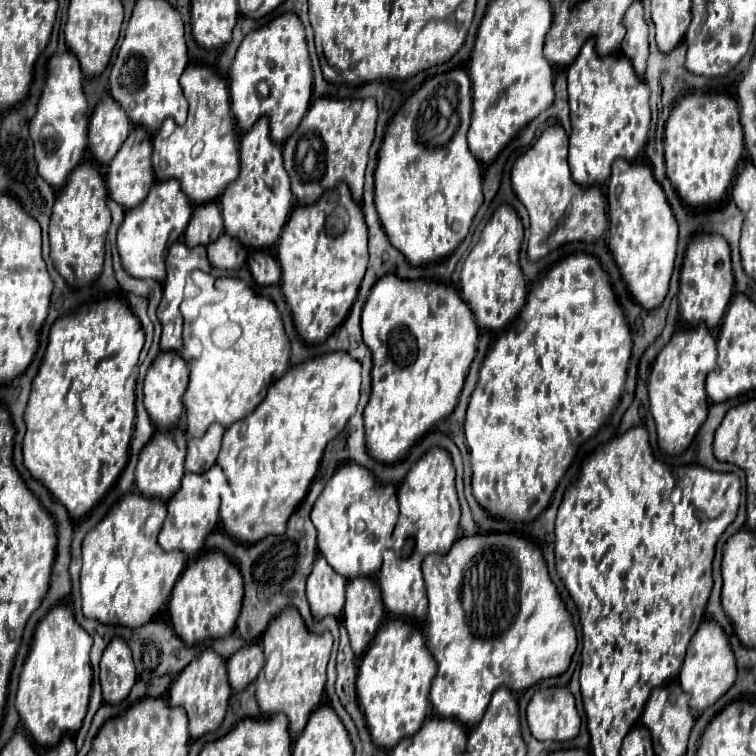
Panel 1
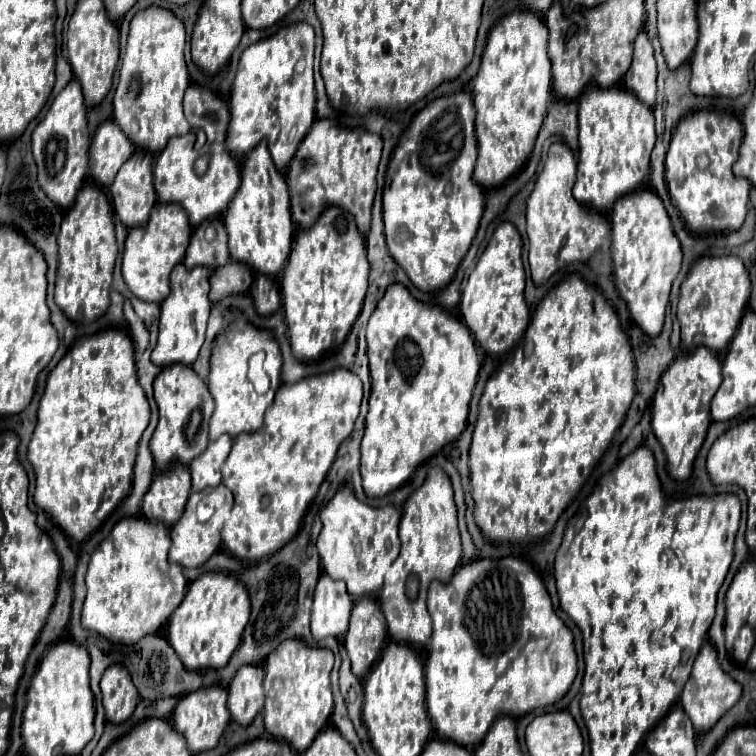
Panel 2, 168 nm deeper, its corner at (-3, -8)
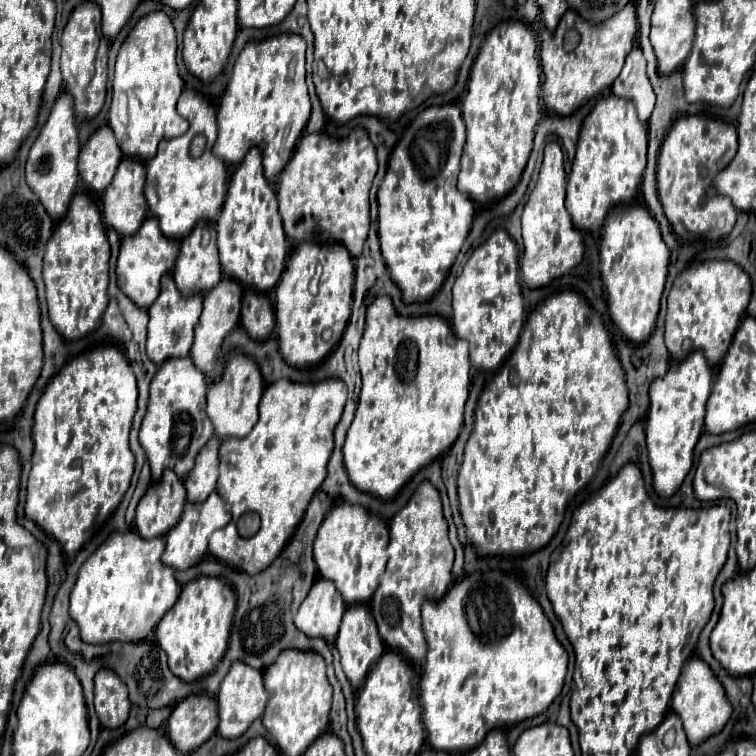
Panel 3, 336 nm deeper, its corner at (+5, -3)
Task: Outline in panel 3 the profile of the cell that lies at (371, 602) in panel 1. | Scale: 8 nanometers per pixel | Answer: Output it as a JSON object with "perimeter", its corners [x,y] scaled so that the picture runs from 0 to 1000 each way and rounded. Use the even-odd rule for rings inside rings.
{"perimeter":[[[467,799],[459,804],[446,847],[443,847],[443,854],[451,865],[451,881],[454,881],[459,899],[464,902],[467,910],[475,910],[483,902],[483,892],[493,884],[493,876],[499,876],[499,870],[504,870],[504,865],[509,862],[507,847],[501,844],[501,836],[499,836],[499,825],[493,823],[493,815],[485,802]]]}

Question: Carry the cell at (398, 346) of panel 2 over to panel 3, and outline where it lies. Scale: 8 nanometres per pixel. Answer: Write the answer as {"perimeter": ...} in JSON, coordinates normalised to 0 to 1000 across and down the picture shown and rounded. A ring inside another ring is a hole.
{"perimeter":[[[504,392],[499,394],[483,418],[483,439],[475,455],[475,484],[478,484],[478,500],[480,500],[480,511],[478,511],[478,524],[472,532],[472,548],[467,561],[459,569],[459,579],[454,587],[454,608],[456,608],[456,622],[462,627],[462,635],[470,646],[480,648],[480,651],[491,651],[501,659],[520,659],[528,646],[549,627],[554,624],[560,616],[570,614],[573,608],[578,608],[581,603],[586,603],[597,587],[602,585],[602,579],[607,577],[610,561],[612,561],[612,537],[620,521],[620,508],[623,508],[623,481],[620,481],[620,463],[615,458],[615,450],[607,450],[604,442],[597,437],[597,431],[578,415],[560,415],[560,418],[528,418],[520,397],[515,392]]]}

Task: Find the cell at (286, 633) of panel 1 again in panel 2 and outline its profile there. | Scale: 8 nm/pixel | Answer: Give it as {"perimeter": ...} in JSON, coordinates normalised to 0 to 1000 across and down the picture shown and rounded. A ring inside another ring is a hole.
{"perimeter":[[[380,845],[377,851],[372,851],[372,856],[366,856],[353,869],[353,874],[351,874],[353,925],[351,925],[351,938],[348,938],[353,970],[358,970],[364,978],[380,980],[396,996],[401,996],[403,988],[409,988],[409,983],[414,983],[414,978],[419,975],[419,967],[430,964],[430,959],[440,943],[440,917],[438,917],[438,906],[435,906],[438,882],[440,882],[440,864],[435,858],[414,858],[414,856],[406,856],[403,851],[398,851],[396,845]]]}

